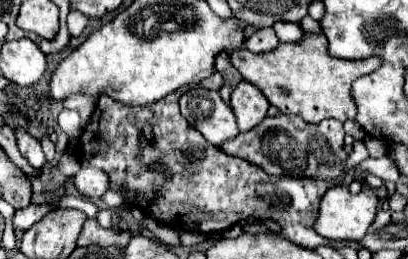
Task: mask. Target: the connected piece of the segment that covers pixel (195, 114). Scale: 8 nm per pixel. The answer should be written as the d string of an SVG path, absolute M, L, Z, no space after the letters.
M192 88L180 98L182 116L194 126L210 144L220 146L224 140L234 138L240 130L234 112L224 104L218 90Z

